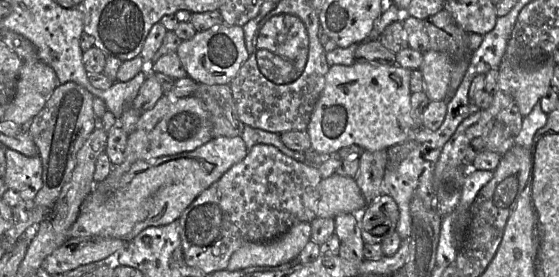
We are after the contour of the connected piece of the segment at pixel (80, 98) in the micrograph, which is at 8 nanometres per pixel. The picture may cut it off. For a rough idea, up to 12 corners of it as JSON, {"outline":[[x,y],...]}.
{"outline":[[60,84],[28,124],[42,162],[35,206],[53,208],[99,124],[93,98]]}

